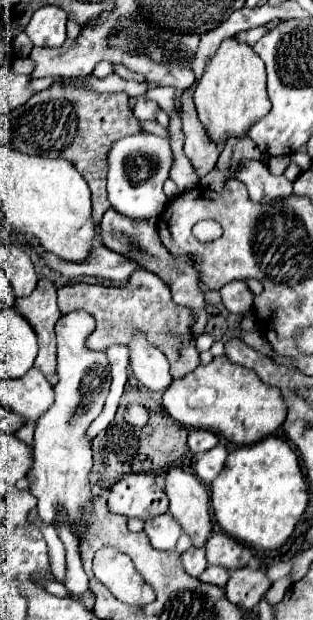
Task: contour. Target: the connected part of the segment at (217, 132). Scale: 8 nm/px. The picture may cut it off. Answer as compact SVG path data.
M225 39L215 57L209 61L203 77L199 79L199 87L195 91L195 105L199 111L199 121L203 123L203 129L211 143L221 145L231 135L247 135L255 119L265 117L271 107L265 91L263 61L249 45L237 43L235 39Z

